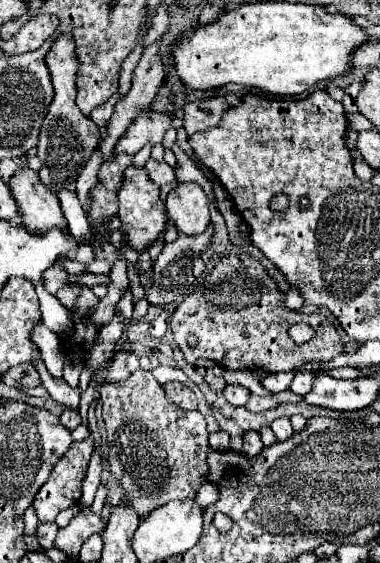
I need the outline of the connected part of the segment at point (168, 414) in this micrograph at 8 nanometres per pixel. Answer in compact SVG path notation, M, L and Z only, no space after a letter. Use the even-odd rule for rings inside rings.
M137 369L123 383L105 383L101 387L101 403L111 449L111 471L139 517L169 501L197 495L201 477L209 473L209 433L199 411L185 411L171 403L151 371L143 369Z

